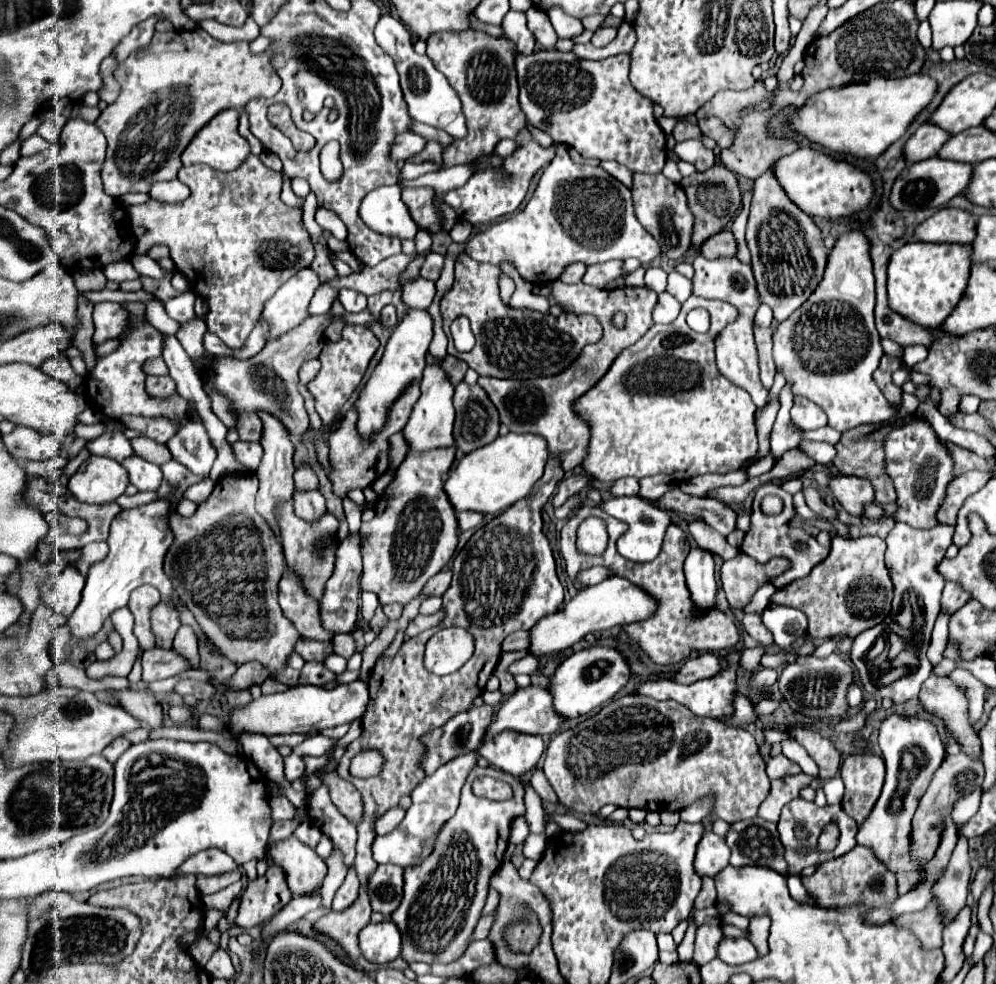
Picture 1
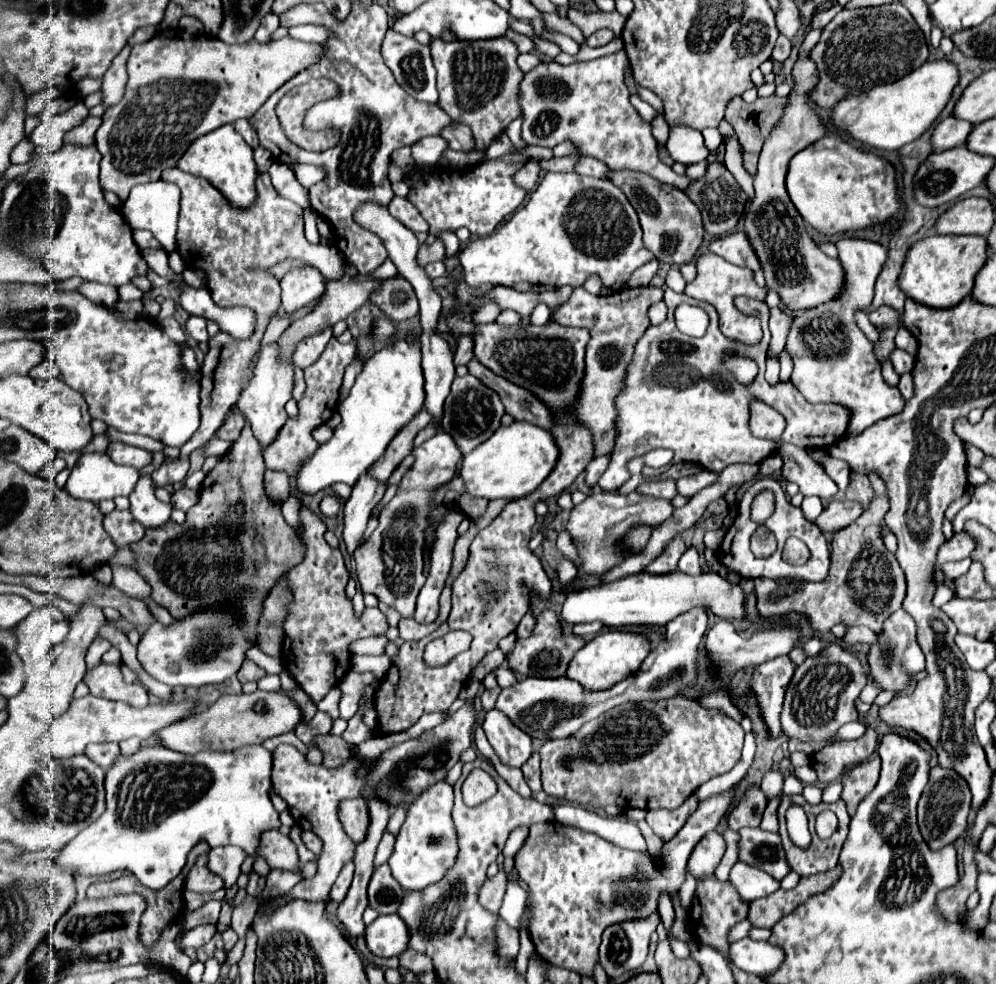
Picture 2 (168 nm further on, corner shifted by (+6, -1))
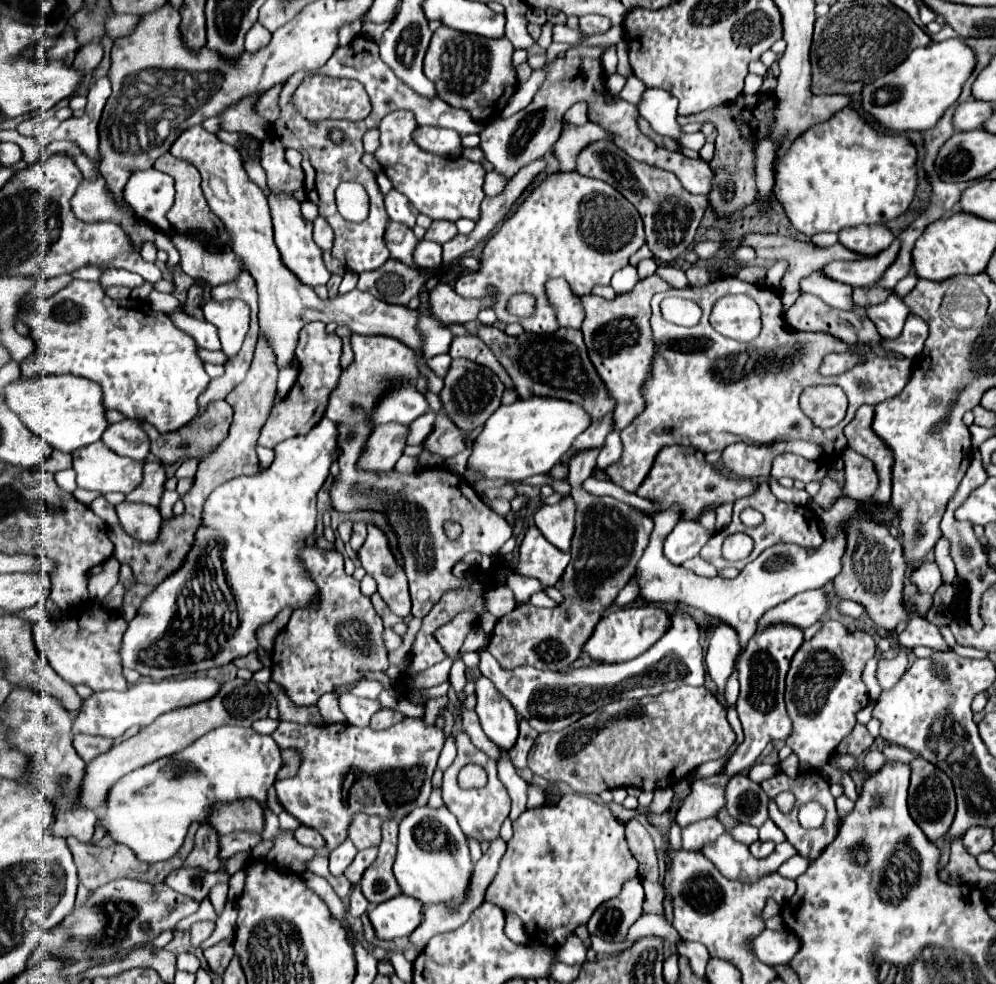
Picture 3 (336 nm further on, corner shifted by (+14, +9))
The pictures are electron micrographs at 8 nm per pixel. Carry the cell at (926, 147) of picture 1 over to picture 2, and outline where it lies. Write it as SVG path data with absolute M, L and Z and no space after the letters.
M950 116L946 120L942 120L934 134L932 134L932 146L936 152L940 150L948 150L948 148L956 148L956 146L962 146L966 144L966 138L968 138L968 132L972 130L974 124L970 122L964 122L956 116Z

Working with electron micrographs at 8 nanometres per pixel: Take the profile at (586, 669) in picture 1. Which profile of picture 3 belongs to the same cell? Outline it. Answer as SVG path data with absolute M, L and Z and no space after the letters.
M642 606L642 608L620 608L608 612L594 628L588 642L582 646L582 654L590 656L594 662L602 664L620 664L632 660L646 652L654 642L658 642L668 630L668 614L656 606Z

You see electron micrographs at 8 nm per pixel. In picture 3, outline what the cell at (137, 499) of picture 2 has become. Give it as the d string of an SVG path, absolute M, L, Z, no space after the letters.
M120 502L116 506L118 518L122 528L132 534L134 538L142 542L154 542L156 534L160 530L160 510L156 506L148 504L132 504L132 502Z

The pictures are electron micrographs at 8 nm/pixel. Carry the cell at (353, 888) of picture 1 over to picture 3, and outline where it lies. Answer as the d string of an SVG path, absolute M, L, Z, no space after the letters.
M344 840L336 850L330 852L330 874L332 876L340 876L344 874L344 870L350 866L350 862L356 856L356 846L350 840Z

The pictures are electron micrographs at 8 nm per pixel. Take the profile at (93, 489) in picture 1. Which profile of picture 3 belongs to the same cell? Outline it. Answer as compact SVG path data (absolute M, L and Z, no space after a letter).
M94 442L94 444L88 444L80 450L74 450L72 452L72 458L74 458L74 472L76 472L76 484L78 488L84 488L84 490L98 490L102 494L106 492L122 492L122 494L130 494L134 490L134 486L140 484L140 478L142 478L142 462L136 462L132 458L126 458L126 456L118 456L116 452L112 452L110 448L104 446L104 442Z

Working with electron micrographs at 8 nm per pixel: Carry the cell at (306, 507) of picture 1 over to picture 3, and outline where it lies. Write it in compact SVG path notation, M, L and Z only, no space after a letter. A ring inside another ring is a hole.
M302 548L300 562L304 564L306 572L316 584L318 594L314 602L296 608L286 628L278 634L272 648L272 678L286 690L292 702L300 706L308 706L308 704L316 704L322 694L332 692L336 686L360 680L362 670L384 672L388 668L388 658L386 658L386 648L382 642L382 630L384 630L382 618L376 614L370 598L366 598L360 592L358 580L344 572L342 554L336 548L320 550L320 554L312 554L312 548ZM342 626L346 626L346 634L340 634Z

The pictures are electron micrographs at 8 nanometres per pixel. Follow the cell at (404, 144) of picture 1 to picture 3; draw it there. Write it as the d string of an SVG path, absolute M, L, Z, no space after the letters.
M418 126L412 138L426 152L432 152L438 156L458 156L460 154L460 134L456 134L456 130Z

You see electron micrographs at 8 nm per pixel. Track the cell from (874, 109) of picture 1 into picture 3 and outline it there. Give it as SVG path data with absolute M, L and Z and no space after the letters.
M958 38L916 48L898 68L862 88L860 106L866 114L872 116L876 124L880 124L886 130L928 130L942 118L944 110L958 100L960 88L974 70L974 64L974 52Z

